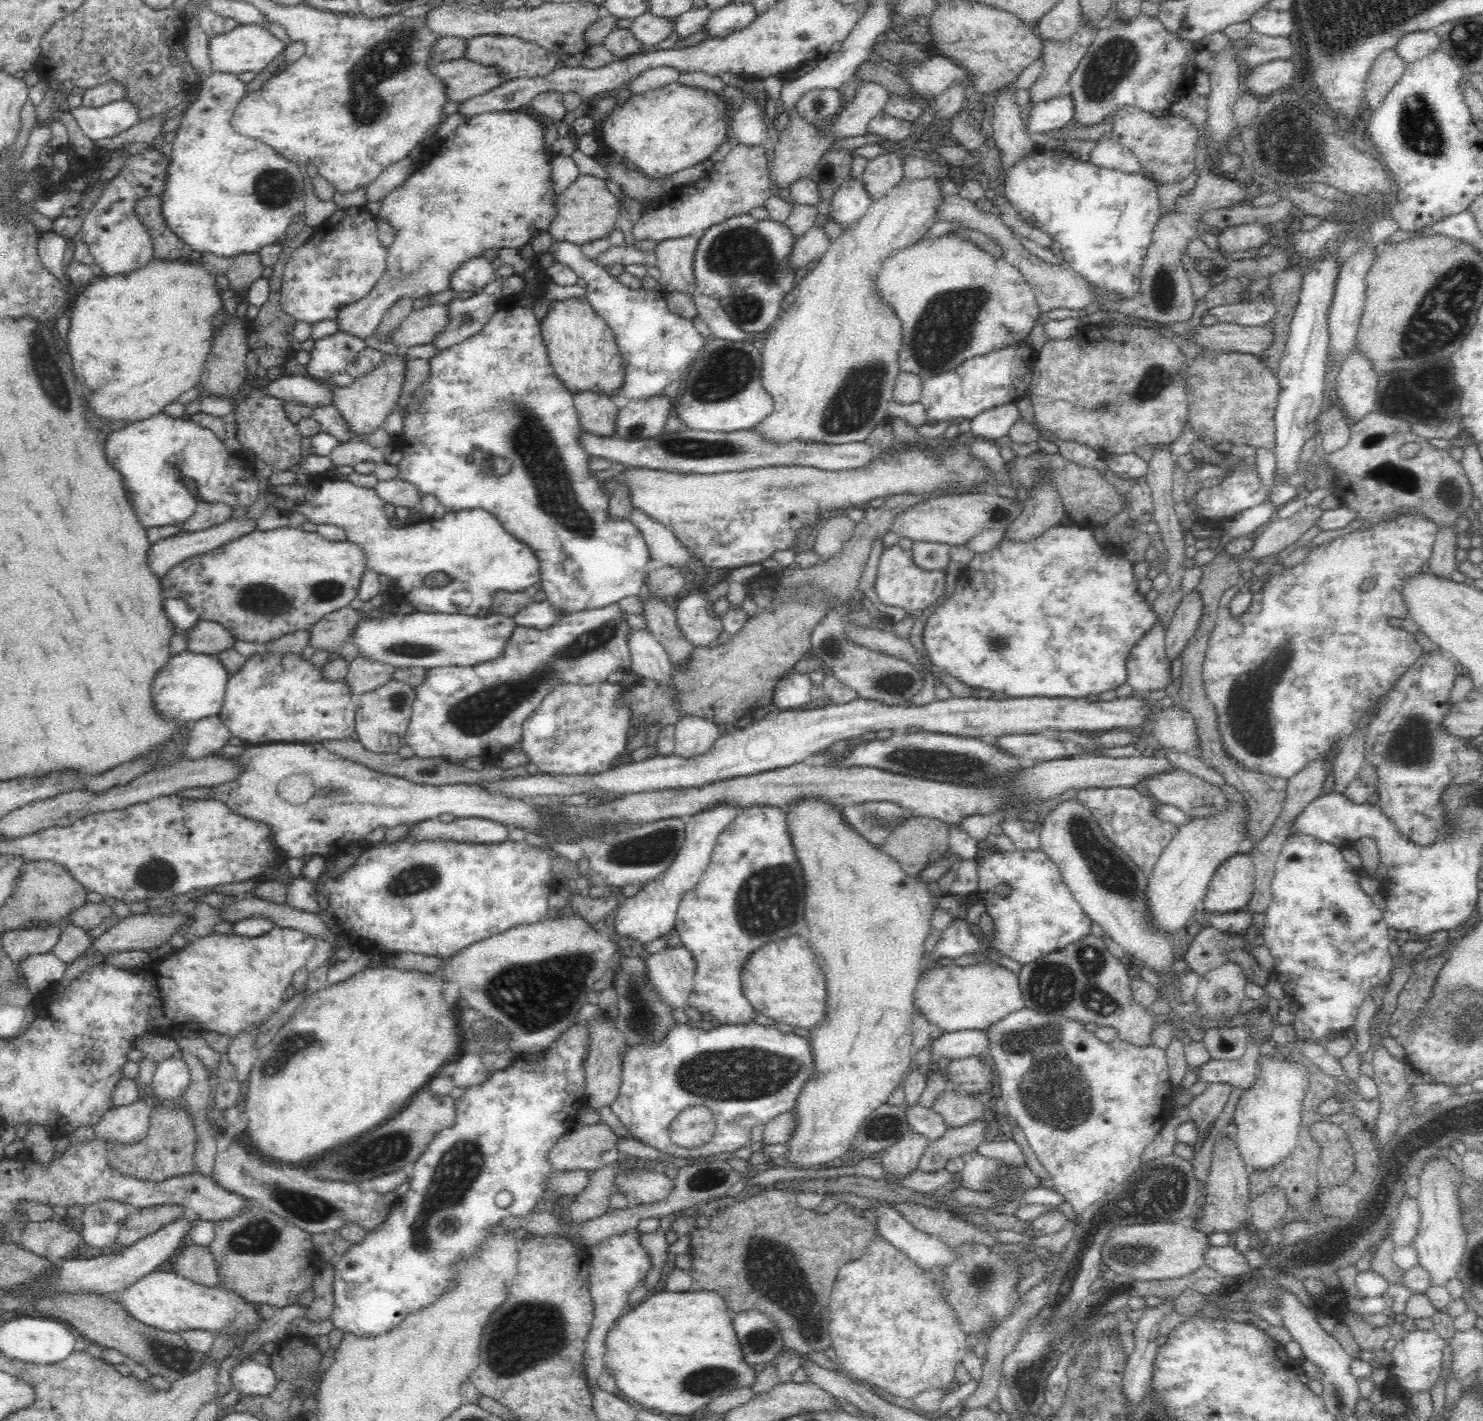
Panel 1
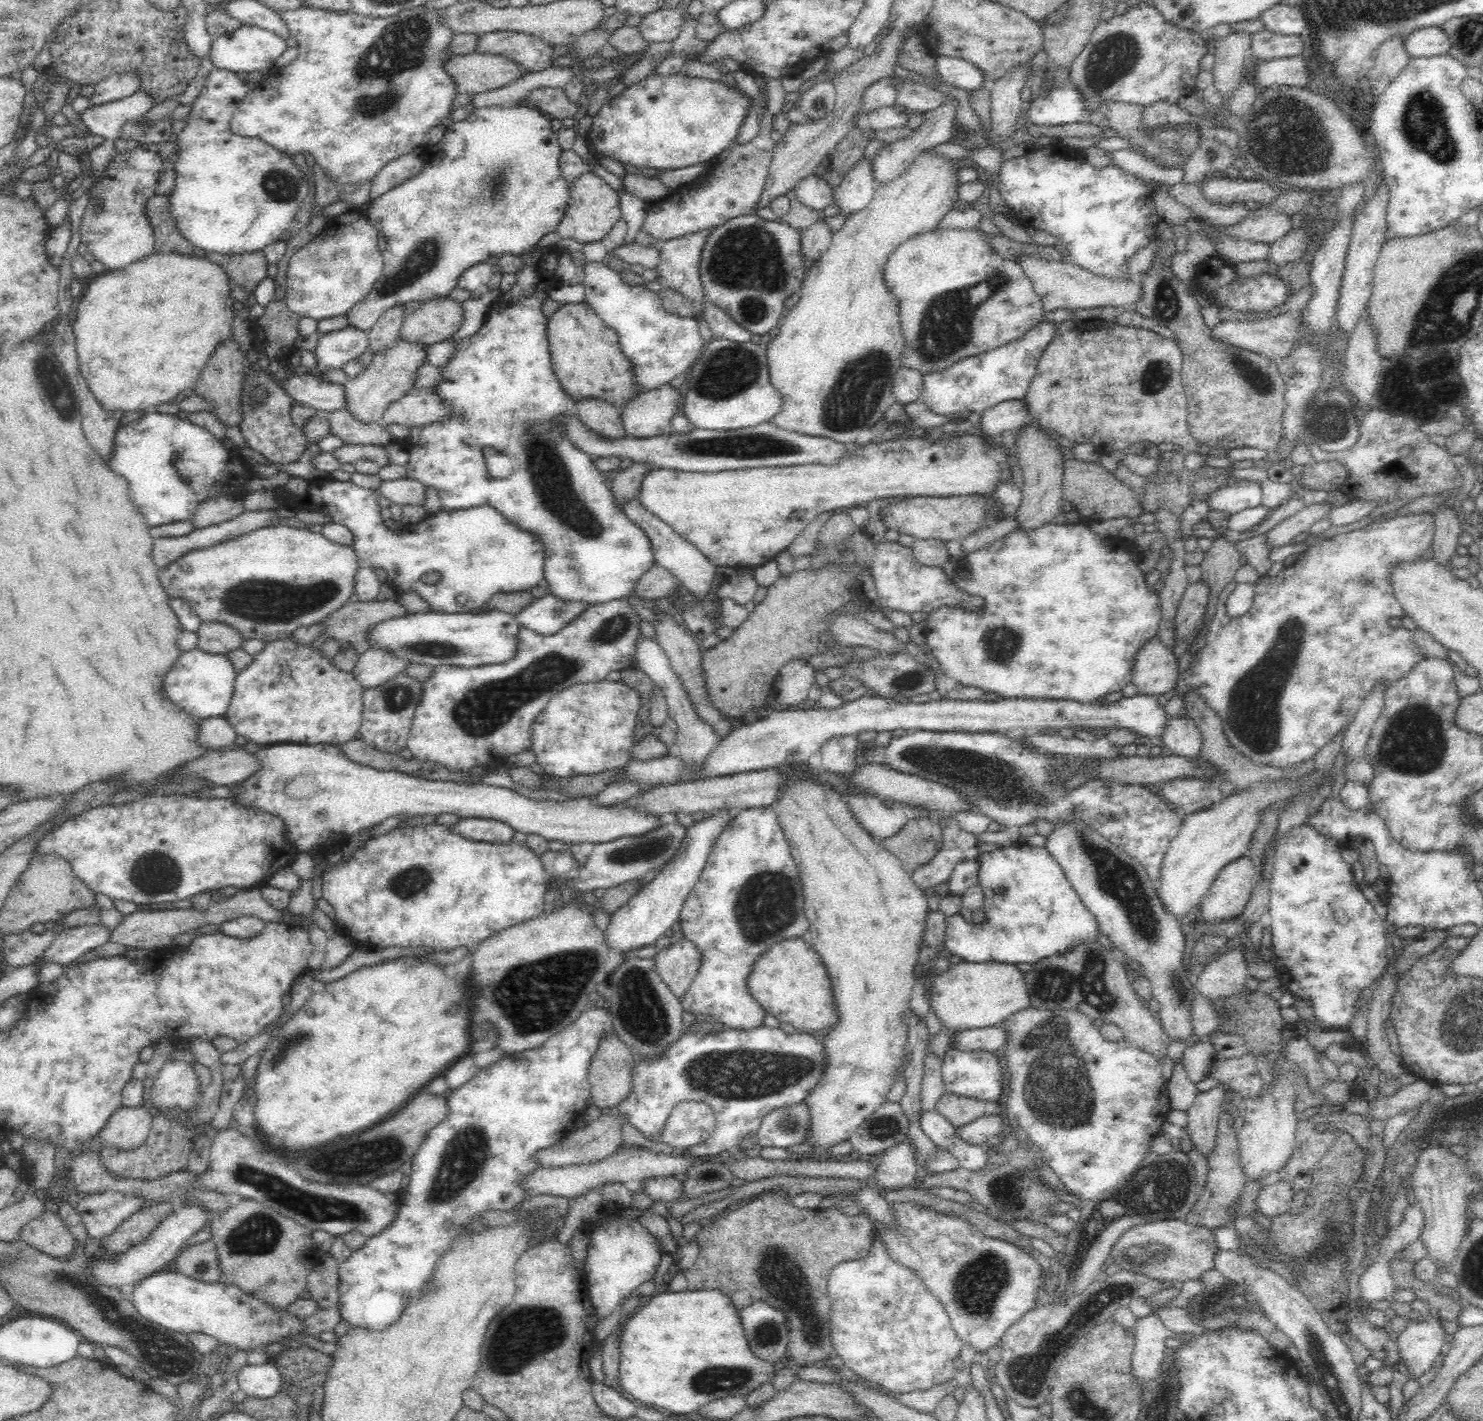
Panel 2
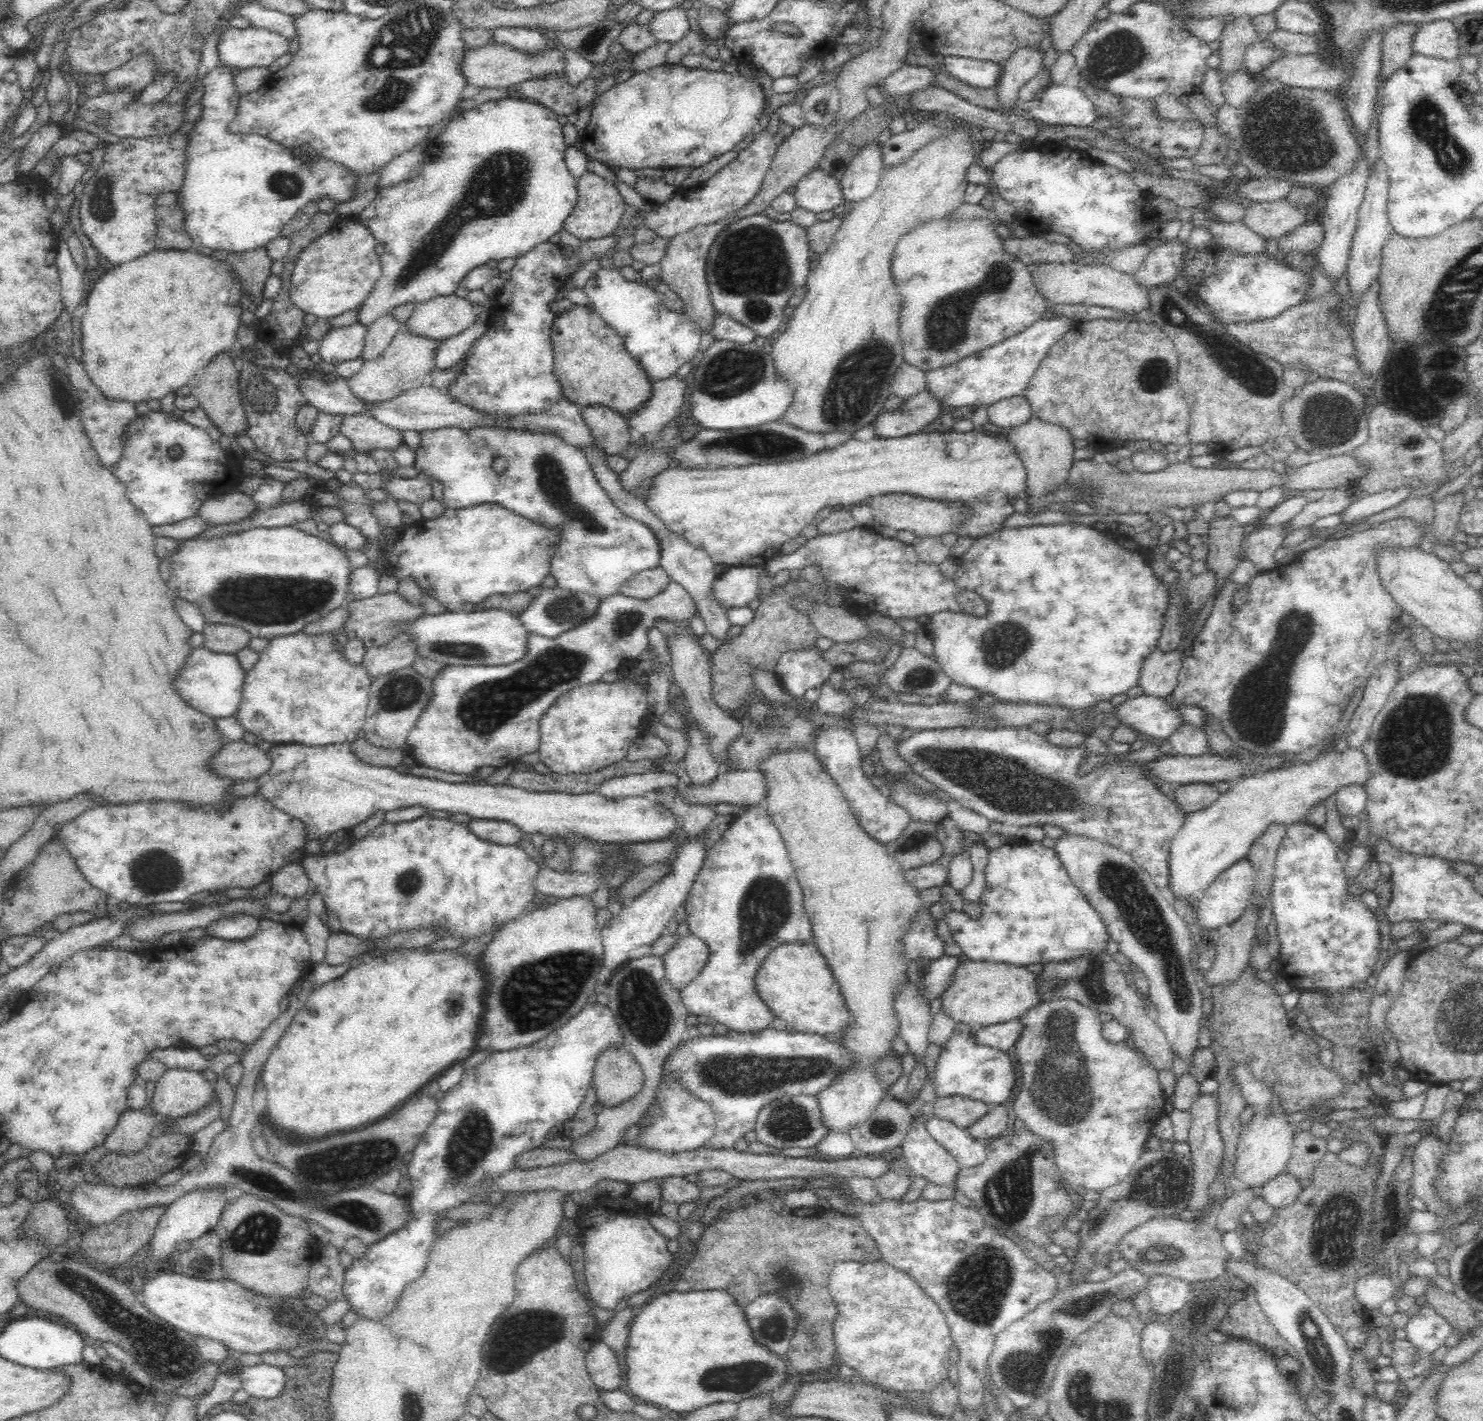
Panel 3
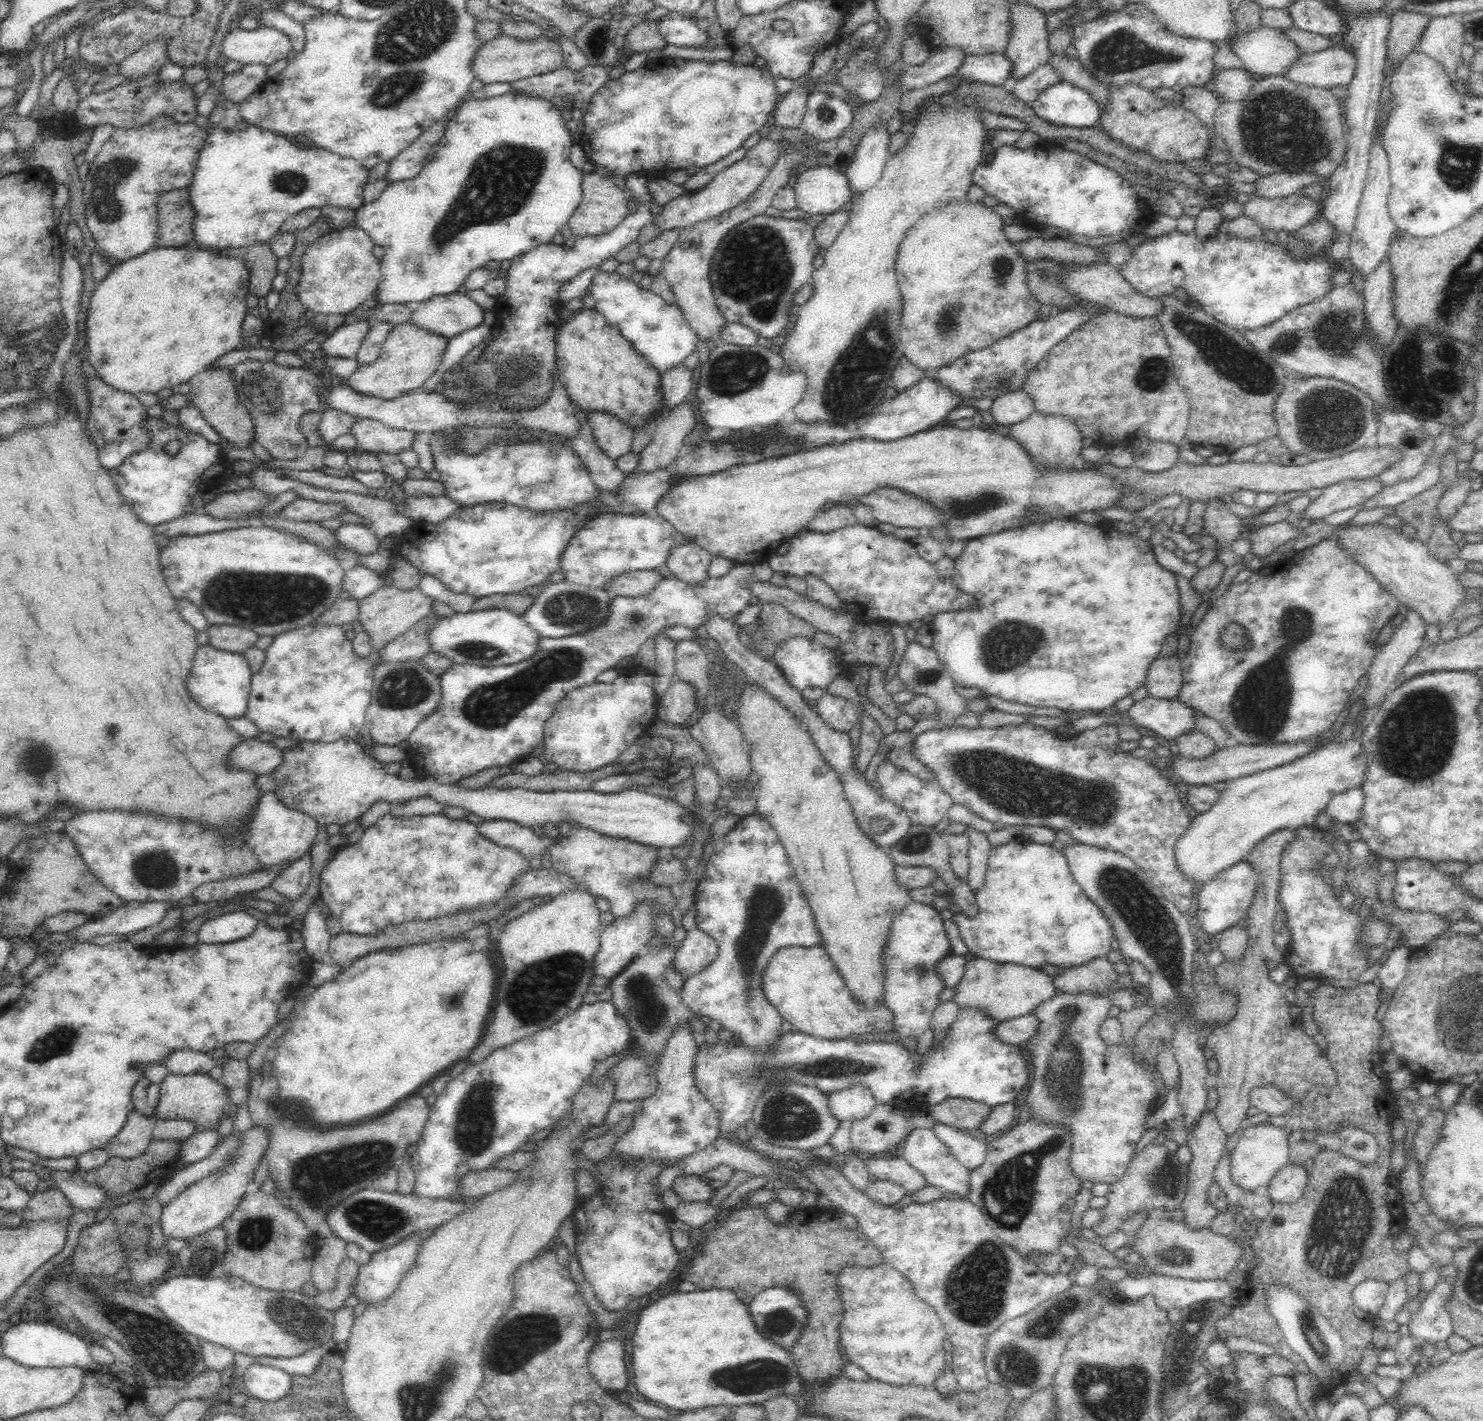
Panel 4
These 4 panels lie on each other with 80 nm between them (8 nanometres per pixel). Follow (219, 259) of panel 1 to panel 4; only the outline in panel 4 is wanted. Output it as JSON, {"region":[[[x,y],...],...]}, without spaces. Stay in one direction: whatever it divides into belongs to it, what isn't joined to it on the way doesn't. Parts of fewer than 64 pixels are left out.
{"region":[[[258,242],[242,248],[222,248],[215,250],[220,256],[241,258],[249,270],[247,282],[249,292],[256,297],[266,297],[276,276],[278,257],[272,252],[269,242]]]}

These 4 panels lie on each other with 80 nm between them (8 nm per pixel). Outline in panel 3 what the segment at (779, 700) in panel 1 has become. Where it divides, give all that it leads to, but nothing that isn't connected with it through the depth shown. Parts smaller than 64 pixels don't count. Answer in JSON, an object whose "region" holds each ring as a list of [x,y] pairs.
{"region":[[[792,648],[779,656],[775,666],[775,675],[784,690],[792,698],[803,700],[809,688],[820,688],[835,667],[823,659],[821,651],[810,648]]]}

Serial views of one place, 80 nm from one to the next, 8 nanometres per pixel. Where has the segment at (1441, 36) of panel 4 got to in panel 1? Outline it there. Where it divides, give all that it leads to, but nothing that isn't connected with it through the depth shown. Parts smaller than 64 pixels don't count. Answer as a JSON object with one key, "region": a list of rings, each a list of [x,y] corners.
{"region":[[[1432,29],[1405,34],[1395,46],[1399,57],[1406,64],[1416,62],[1438,49],[1440,41]]]}

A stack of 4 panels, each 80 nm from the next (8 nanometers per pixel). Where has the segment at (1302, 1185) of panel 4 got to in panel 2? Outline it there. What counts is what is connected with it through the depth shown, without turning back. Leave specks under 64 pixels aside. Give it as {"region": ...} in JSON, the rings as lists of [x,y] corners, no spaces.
{"region":[[[1268,1180],[1255,1200],[1255,1210],[1272,1219],[1274,1216],[1290,1210],[1293,1195],[1289,1182],[1285,1180],[1270,1182]]]}

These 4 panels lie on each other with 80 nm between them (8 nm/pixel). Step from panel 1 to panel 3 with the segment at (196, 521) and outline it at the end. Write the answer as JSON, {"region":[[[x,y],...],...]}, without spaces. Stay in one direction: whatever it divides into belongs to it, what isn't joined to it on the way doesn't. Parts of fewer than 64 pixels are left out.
{"region":[[[226,492],[207,499],[201,504],[198,515],[208,524],[222,524],[236,522],[247,517],[256,510],[252,500],[252,494],[242,492]]]}

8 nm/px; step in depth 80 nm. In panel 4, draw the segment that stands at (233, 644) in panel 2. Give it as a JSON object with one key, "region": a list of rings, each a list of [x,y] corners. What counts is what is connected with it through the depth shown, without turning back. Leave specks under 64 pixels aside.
{"region":[[[208,624],[206,632],[208,643],[216,650],[234,653],[243,653],[247,648],[254,647],[260,637],[252,630],[226,624]]]}

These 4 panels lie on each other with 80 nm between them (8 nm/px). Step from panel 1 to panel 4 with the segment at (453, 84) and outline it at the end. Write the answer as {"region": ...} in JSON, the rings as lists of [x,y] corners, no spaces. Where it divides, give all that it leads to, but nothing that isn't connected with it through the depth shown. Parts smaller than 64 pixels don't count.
{"region":[[[499,34],[496,38],[485,42],[476,52],[471,62],[475,79],[490,84],[490,82],[509,82],[546,74],[564,65],[564,53],[560,41],[548,39],[543,35],[534,40],[518,40],[517,37]]]}

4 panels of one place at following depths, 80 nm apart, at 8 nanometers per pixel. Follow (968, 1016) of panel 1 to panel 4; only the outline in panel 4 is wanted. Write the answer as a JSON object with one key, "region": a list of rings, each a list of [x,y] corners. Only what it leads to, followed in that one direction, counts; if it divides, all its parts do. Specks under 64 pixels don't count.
{"region":[[[976,957],[968,960],[964,966],[964,978],[957,984],[953,1001],[960,1010],[964,1008],[981,1008],[995,1020],[1005,1021],[1030,1014],[1045,1000],[1055,995],[1054,985],[1048,974],[1036,968],[1014,965],[1013,963],[996,963],[986,958]]]}

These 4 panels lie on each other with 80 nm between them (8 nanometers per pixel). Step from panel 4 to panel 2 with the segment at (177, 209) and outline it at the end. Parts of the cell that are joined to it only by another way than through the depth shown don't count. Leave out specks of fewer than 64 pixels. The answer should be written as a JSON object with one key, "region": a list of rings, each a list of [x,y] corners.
{"region":[[[168,194],[154,195],[145,204],[145,213],[153,227],[155,250],[158,254],[191,254],[194,245],[188,242],[175,226],[169,211]]]}

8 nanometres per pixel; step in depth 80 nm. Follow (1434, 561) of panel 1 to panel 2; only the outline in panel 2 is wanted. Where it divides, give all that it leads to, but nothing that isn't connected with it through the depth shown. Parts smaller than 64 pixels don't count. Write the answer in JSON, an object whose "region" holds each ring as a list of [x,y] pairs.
{"region":[[[1452,504],[1438,507],[1433,511],[1434,534],[1432,538],[1432,558],[1444,566],[1450,566],[1450,558],[1454,556],[1461,528],[1456,511]]]}

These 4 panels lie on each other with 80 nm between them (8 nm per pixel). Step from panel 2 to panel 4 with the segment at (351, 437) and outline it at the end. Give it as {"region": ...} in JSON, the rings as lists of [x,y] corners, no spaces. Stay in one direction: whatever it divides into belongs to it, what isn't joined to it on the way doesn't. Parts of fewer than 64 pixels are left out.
{"region":[[[370,418],[356,420],[349,428],[355,436],[356,452],[379,452],[398,455],[403,450],[411,448],[416,437],[414,431],[389,428],[384,423]]]}

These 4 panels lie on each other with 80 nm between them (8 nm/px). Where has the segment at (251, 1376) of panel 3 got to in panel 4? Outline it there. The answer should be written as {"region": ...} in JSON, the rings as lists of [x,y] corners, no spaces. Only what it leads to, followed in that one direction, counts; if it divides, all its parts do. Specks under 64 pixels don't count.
{"region":[[[253,1363],[244,1372],[244,1387],[250,1396],[272,1402],[286,1396],[294,1387],[293,1378],[280,1368]]]}

